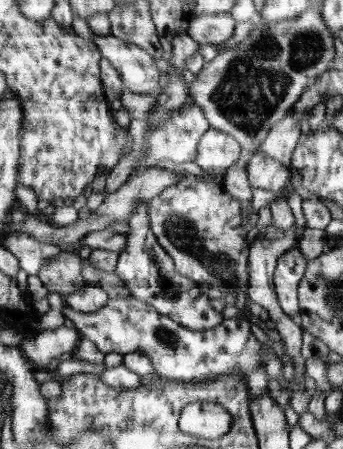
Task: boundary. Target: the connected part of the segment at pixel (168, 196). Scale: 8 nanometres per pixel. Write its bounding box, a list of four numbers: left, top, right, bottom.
[148,168,250,297]

